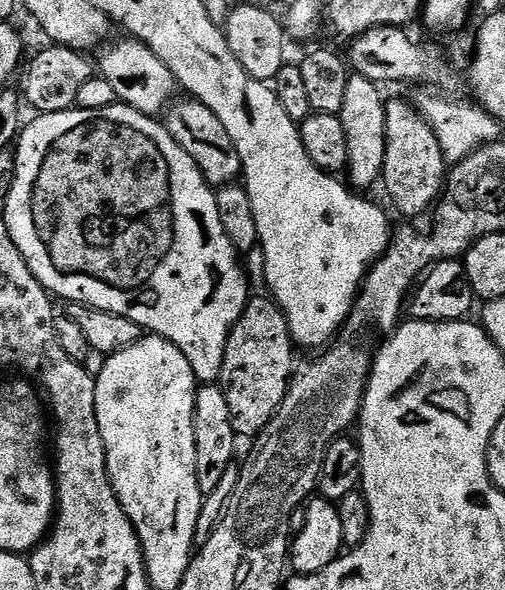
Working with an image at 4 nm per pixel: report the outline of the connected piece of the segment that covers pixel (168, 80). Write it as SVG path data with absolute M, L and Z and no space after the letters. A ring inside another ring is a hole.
M133 38L125 39L119 44L111 43L101 53L103 56L96 60L100 75L108 82L112 82L121 103L135 108L146 116L161 117L175 99L176 81L172 70L168 70L168 66L164 66L164 62L160 62L160 58L156 58L146 44L141 44L139 40Z

